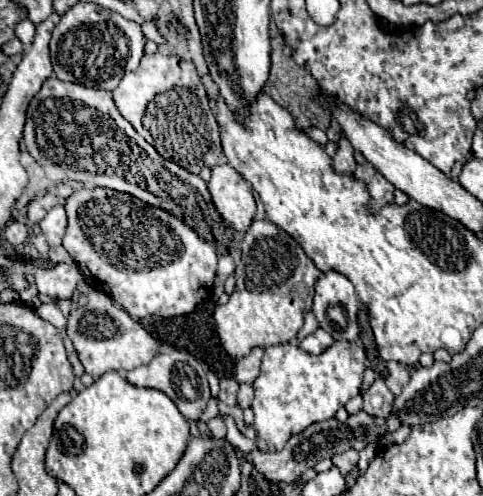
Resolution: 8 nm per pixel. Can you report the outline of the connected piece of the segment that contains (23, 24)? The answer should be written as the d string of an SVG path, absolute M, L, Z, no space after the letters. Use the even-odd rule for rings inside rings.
M21 20L21 22L17 22L17 26L15 26L15 36L23 42L25 50L31 46L33 34L35 34L35 26L33 26L33 22L29 22L29 20Z

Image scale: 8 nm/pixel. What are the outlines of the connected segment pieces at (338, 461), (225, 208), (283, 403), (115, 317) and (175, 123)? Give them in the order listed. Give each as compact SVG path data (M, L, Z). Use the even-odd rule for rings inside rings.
M345 450L345 454L335 454L331 460L341 470L341 474L345 476L357 464L357 458L359 458L357 450Z
M221 164L213 168L207 186L225 224L229 224L235 232L245 232L255 216L255 198L249 182L233 166Z
M337 340L329 350L319 356L303 352L295 344L269 346L261 360L261 374L253 382L255 398L251 410L255 412L257 446L263 452L277 452L285 448L285 442L309 428L315 422L323 422L335 416L335 412L347 404L349 398L359 394L365 374L365 350L357 342Z
M99 290L89 292L87 306L71 310L71 314L67 316L67 336L71 338L85 372L93 378L101 378L109 370L129 372L137 366L147 364L159 352L159 342L125 310L115 306L107 294Z
M163 52L145 54L139 68L121 78L119 86L113 90L113 100L121 116L127 118L165 160L171 160L193 174L201 172L205 156L209 168L217 164L223 152L221 132L215 116L211 114L205 86L191 60Z

